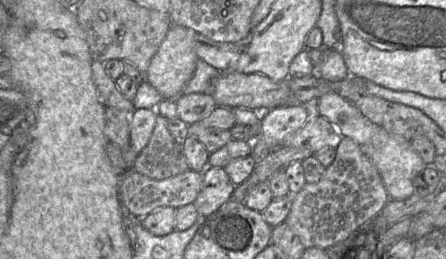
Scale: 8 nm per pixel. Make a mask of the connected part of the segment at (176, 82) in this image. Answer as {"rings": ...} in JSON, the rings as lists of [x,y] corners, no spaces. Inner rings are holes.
{"rings":[[[172,24],[150,61],[145,79],[163,99],[182,95],[183,88],[192,78],[196,62],[195,32],[193,29]]]}

